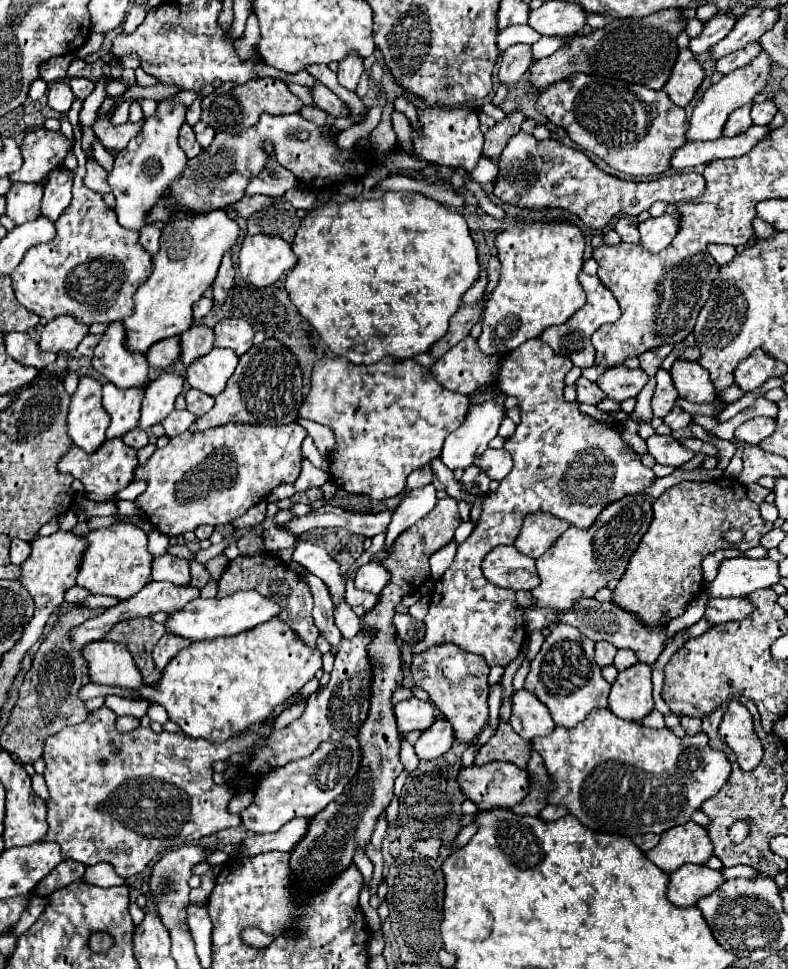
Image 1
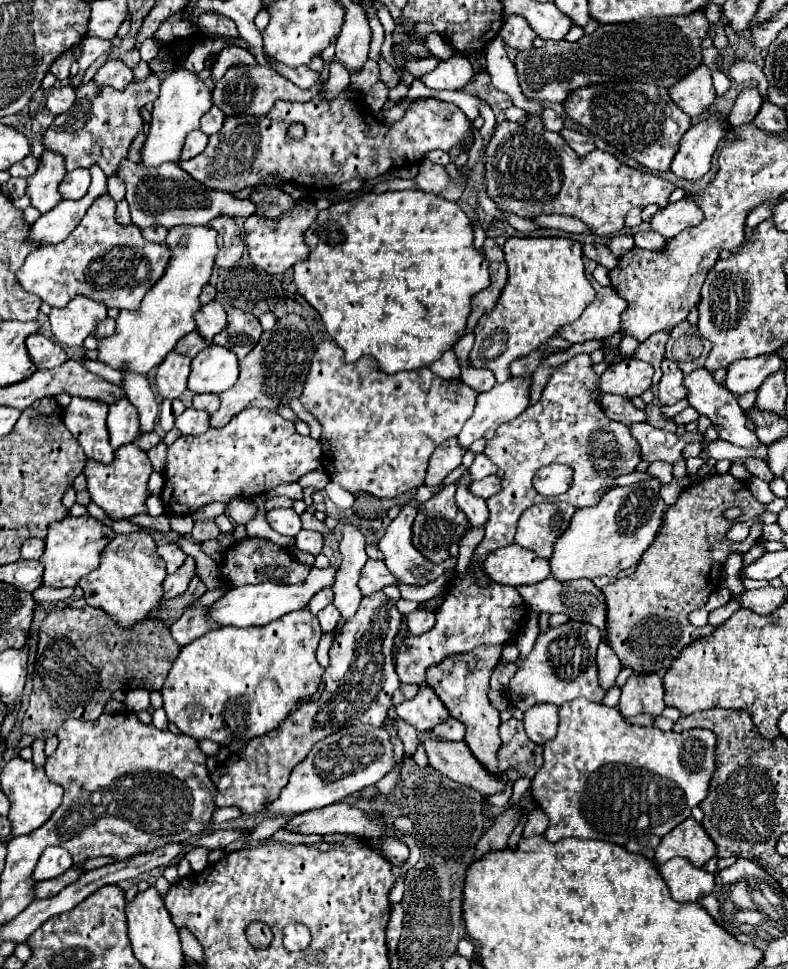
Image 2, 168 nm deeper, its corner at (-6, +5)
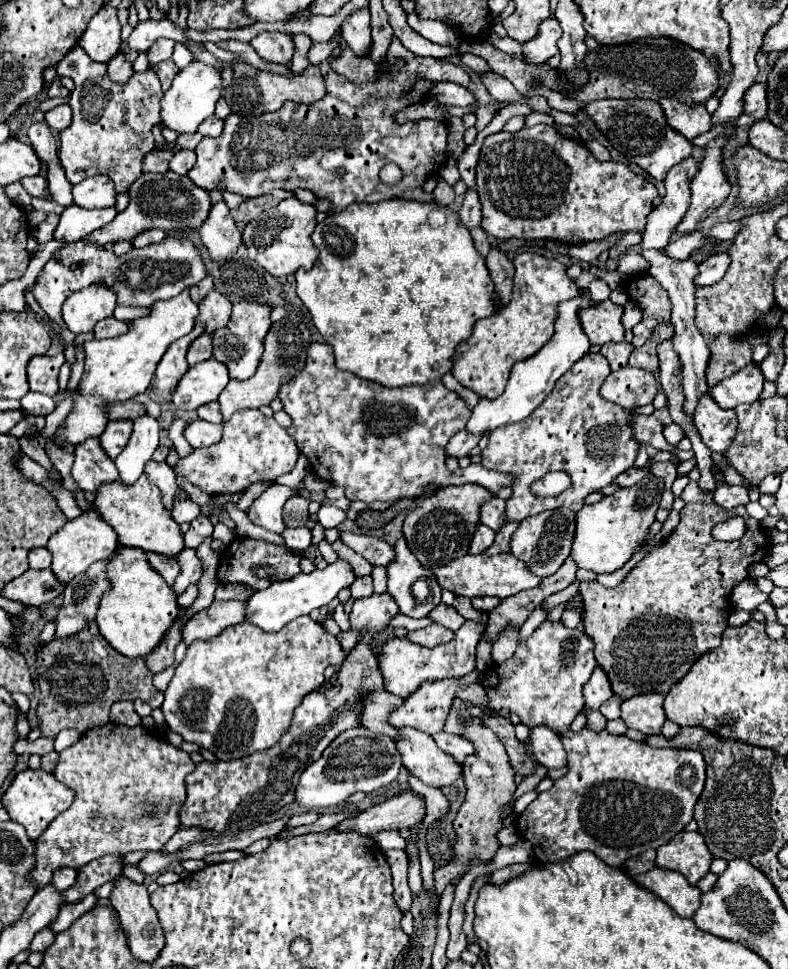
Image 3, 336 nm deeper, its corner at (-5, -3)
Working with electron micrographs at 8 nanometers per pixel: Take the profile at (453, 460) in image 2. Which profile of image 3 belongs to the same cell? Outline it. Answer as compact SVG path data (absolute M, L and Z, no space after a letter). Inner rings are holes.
M461 430L461 432L457 432L457 434L451 438L451 442L447 444L447 454L449 454L449 456L463 458L463 456L469 454L469 450L473 450L473 448L477 446L477 442L479 442L481 438L483 438L483 434L471 436L471 432Z

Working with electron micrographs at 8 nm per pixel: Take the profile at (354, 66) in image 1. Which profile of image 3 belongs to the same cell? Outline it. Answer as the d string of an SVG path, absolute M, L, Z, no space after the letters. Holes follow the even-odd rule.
M357 10L351 12L345 22L341 24L343 38L347 46L353 48L353 52L363 58L367 48L371 46L371 26L369 26L369 10Z

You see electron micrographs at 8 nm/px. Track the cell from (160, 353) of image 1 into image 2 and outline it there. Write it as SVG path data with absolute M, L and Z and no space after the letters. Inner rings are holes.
M190 332L188 336L182 336L182 338L176 342L174 352L180 352L182 356L194 358L194 356L204 348L204 346L206 346L204 338L202 338L198 332Z

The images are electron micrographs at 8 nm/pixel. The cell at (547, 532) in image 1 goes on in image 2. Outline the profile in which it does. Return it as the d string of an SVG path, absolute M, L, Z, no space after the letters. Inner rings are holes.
M544 502L530 506L518 520L516 544L550 558L554 540L568 528L576 508L566 502Z

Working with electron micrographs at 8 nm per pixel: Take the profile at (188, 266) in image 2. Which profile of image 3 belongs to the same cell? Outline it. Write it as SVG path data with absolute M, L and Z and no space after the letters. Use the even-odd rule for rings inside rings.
M183 290L179 296L169 300L159 300L153 304L149 316L131 320L129 332L117 338L107 340L89 340L85 342L85 372L77 388L77 398L73 400L73 410L65 418L65 422L55 432L55 444L65 448L67 444L77 446L87 438L99 438L103 428L109 422L107 406L115 402L131 400L137 394L143 394L151 386L151 378L155 368L169 348L171 342L187 336L197 318L197 304L191 300L189 290Z

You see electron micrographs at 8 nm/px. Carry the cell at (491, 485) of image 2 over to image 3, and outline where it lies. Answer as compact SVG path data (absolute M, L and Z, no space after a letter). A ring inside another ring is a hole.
M497 496L481 506L481 524L489 526L495 532L499 532L505 526L503 516L505 516L505 500Z

